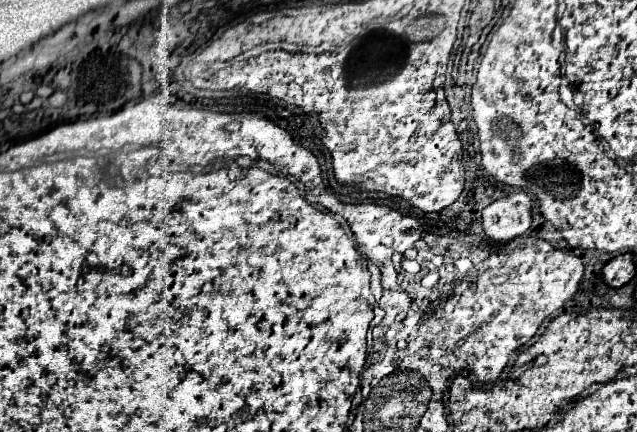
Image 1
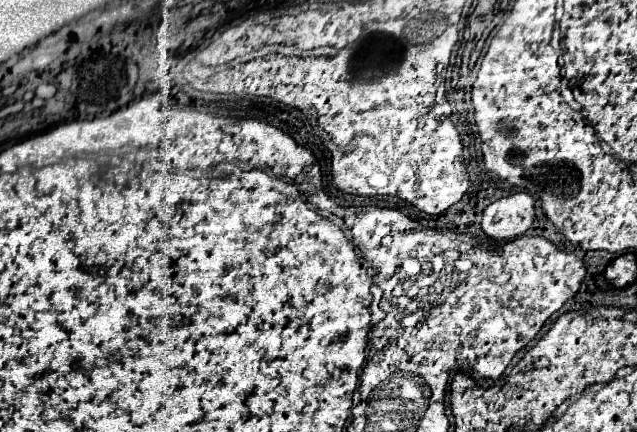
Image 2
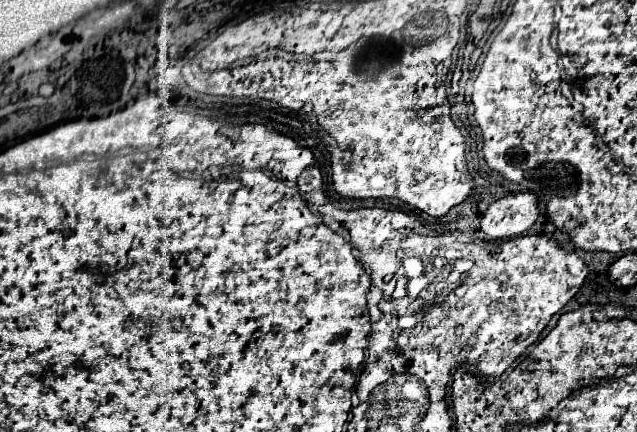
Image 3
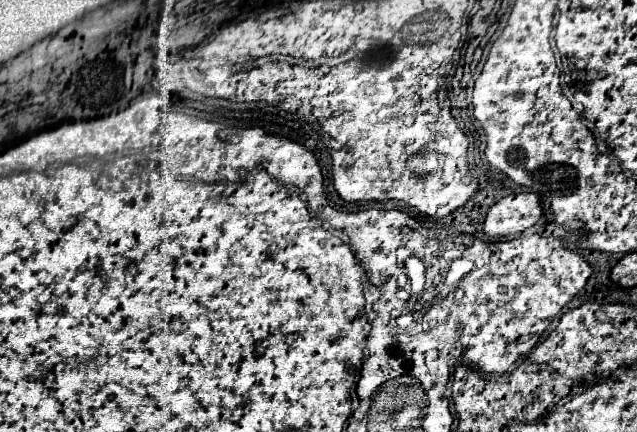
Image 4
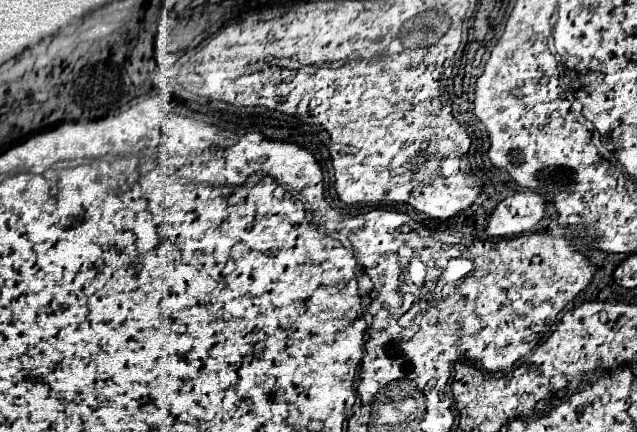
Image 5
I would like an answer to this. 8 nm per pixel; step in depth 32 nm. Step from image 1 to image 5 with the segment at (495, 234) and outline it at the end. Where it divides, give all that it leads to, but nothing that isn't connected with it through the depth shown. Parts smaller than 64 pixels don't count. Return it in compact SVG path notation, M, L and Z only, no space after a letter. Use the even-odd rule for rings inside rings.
M518 192L502 200L492 212L486 232L490 236L514 238L546 216L546 198L536 192Z

